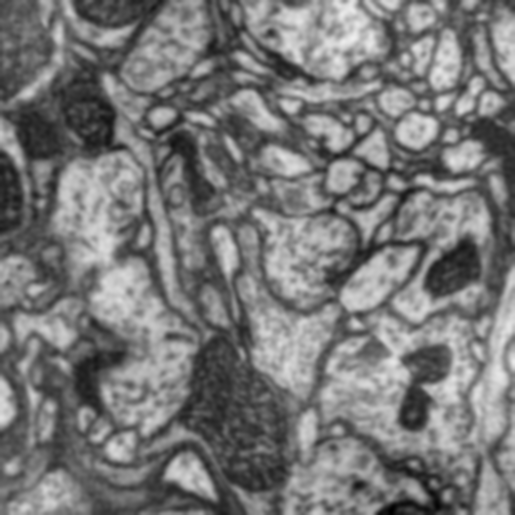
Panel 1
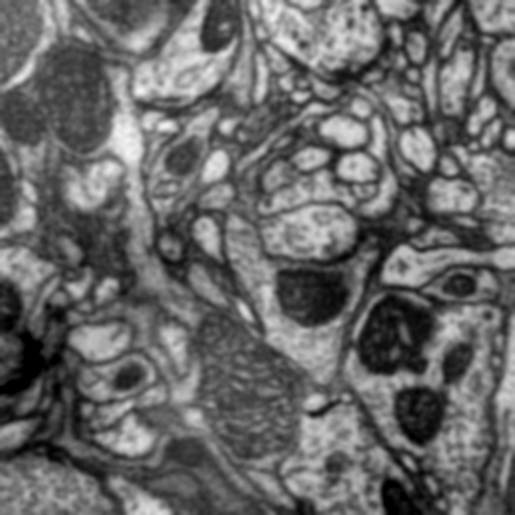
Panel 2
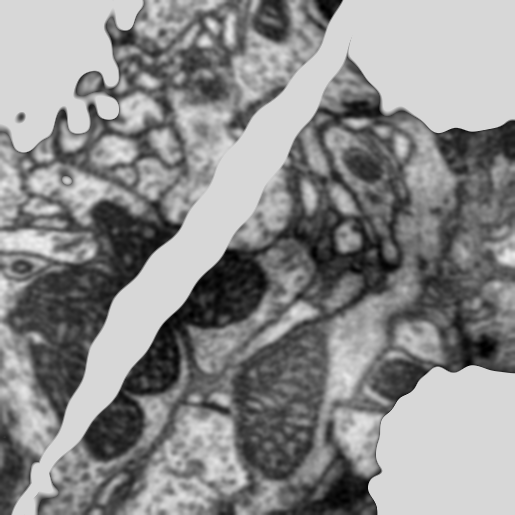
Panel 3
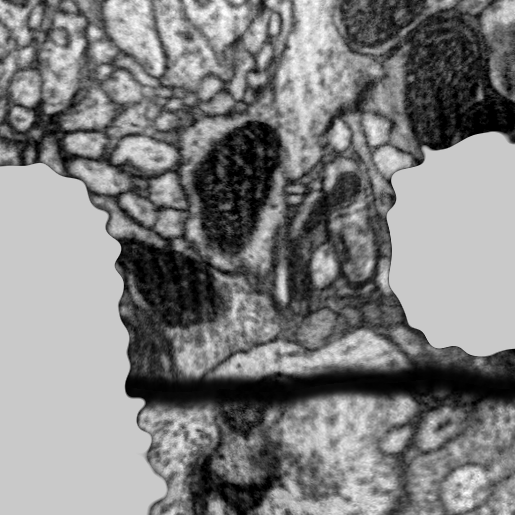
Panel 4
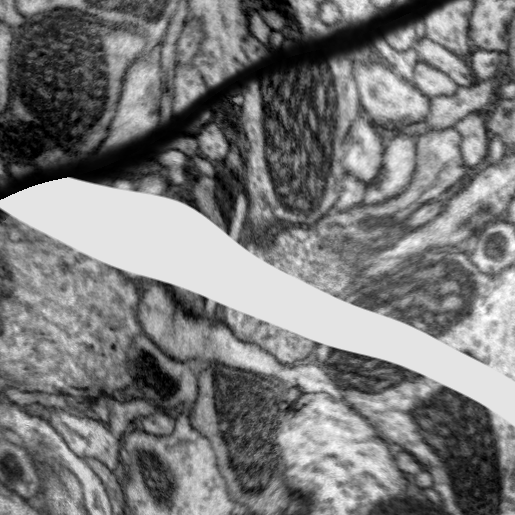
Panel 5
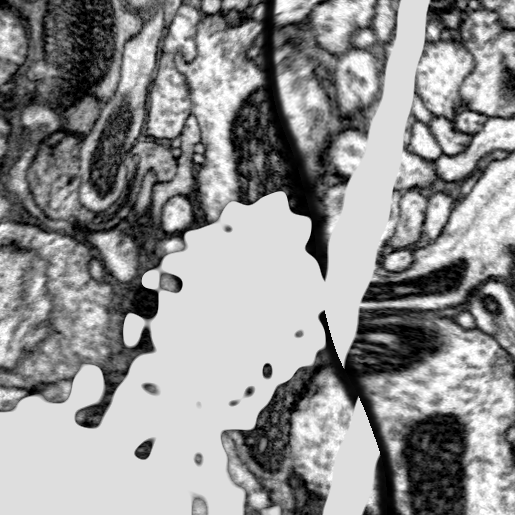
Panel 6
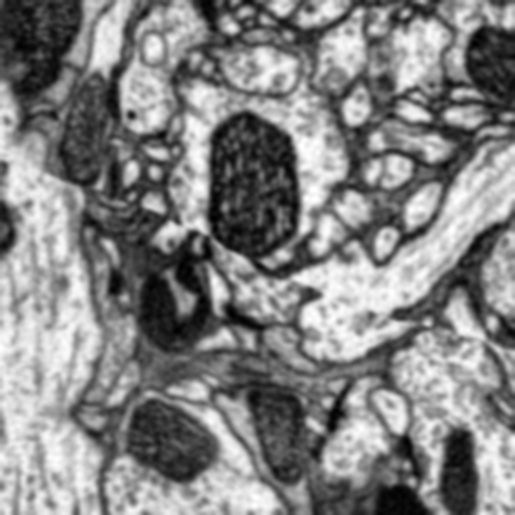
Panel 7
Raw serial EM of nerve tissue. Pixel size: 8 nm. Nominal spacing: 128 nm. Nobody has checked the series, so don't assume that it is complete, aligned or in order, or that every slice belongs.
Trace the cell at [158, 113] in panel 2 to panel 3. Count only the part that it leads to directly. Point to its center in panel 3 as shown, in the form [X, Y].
[399, 145]

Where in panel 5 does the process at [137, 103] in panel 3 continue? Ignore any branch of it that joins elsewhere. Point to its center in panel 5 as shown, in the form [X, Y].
[385, 96]

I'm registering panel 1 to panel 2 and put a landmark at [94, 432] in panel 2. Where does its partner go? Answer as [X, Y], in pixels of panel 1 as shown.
[104, 443]

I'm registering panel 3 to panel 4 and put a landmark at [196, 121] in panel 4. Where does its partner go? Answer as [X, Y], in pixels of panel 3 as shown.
[160, 72]

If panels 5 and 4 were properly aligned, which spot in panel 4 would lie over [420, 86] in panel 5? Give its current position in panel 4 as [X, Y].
[97, 147]

